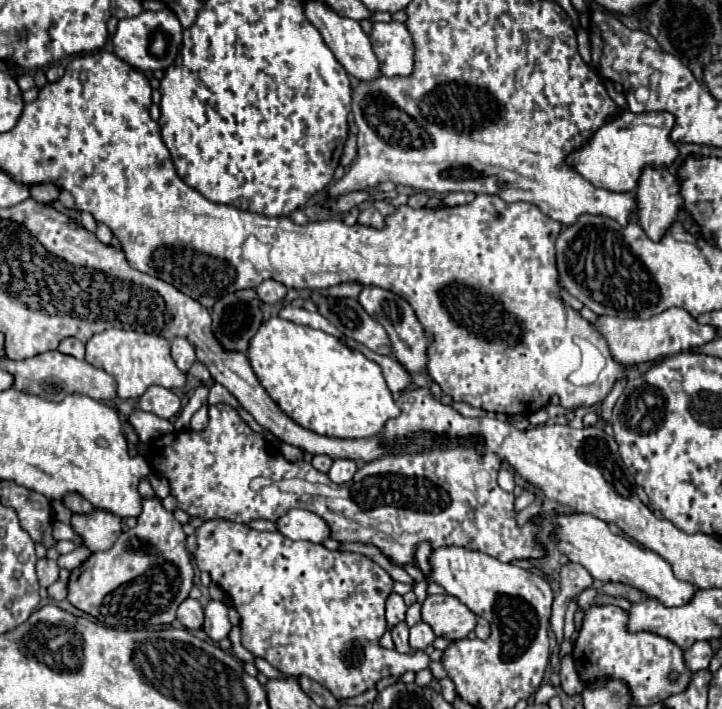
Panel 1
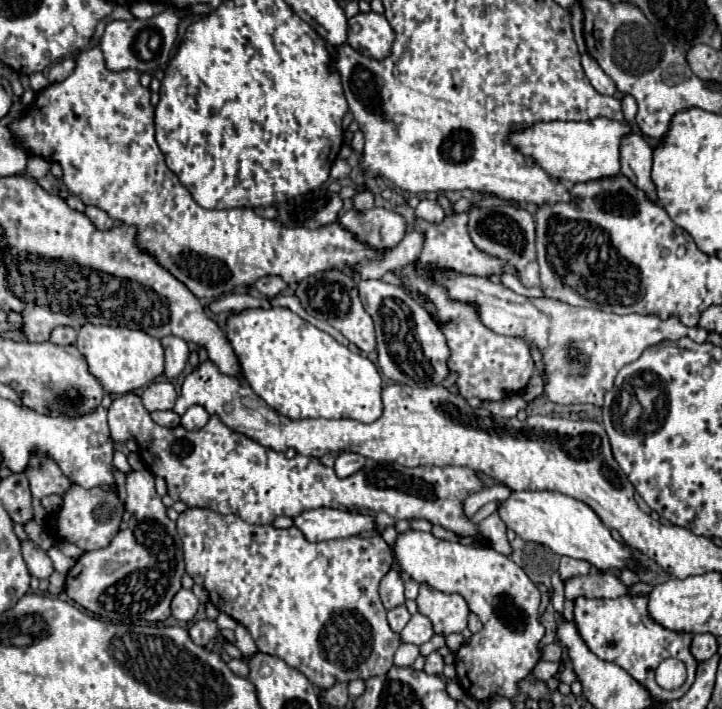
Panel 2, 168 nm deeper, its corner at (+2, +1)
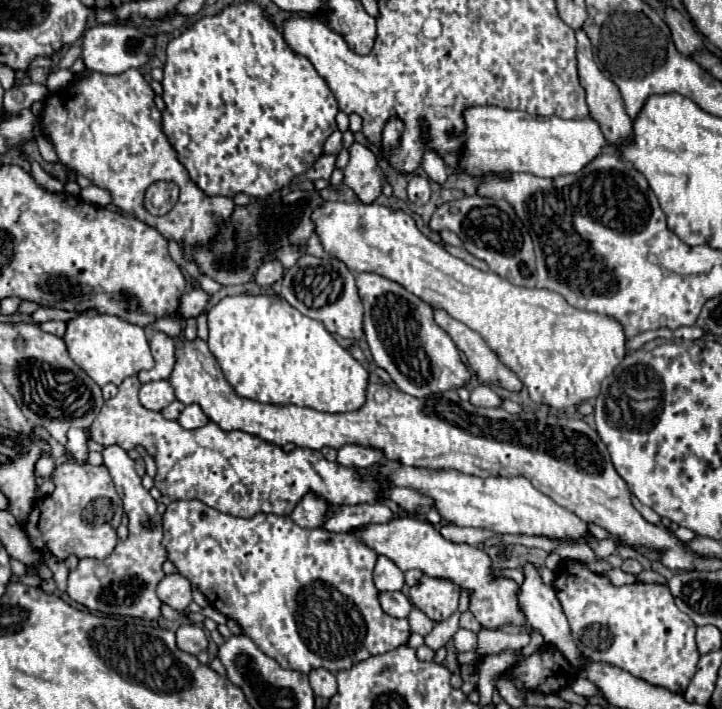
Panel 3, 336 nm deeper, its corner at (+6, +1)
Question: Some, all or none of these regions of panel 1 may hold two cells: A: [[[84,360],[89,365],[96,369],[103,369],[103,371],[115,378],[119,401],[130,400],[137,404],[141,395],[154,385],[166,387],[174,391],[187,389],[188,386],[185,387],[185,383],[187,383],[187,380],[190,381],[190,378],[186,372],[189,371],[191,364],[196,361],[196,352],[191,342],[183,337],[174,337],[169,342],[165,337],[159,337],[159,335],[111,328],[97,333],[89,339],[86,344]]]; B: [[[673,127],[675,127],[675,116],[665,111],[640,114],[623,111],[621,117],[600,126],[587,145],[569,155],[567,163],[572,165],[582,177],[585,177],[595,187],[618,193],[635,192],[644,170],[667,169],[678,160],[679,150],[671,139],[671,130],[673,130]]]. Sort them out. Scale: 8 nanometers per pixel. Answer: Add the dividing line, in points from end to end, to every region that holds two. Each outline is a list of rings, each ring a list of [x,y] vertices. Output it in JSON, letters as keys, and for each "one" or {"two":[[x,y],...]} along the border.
{"A":{"two":[[171,342],[170,354],[174,362],[185,372]]},"B":"one"}

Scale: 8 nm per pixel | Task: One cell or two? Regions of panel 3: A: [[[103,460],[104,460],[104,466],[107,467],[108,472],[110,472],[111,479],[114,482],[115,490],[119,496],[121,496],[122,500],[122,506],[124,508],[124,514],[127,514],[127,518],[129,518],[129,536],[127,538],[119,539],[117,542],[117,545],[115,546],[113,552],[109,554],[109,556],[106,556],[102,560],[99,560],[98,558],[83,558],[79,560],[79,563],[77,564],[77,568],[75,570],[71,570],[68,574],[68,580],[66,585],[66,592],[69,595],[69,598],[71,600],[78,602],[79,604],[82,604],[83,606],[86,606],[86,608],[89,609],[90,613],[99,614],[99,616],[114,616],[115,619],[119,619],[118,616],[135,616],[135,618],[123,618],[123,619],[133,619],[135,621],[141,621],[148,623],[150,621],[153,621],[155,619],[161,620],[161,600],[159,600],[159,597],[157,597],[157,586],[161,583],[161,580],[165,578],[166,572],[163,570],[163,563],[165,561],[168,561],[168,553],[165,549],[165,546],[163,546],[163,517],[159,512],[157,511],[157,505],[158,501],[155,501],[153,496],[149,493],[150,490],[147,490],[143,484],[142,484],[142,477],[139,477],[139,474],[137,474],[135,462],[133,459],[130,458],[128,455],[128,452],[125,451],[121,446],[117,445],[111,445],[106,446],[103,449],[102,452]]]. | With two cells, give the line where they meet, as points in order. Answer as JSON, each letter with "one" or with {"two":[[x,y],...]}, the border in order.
{"A":"one"}

